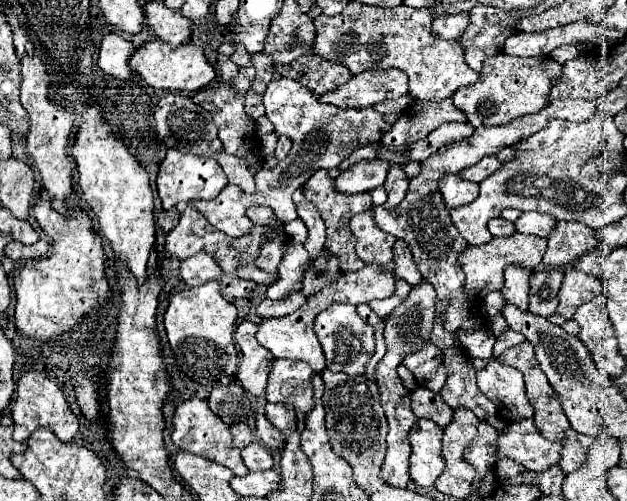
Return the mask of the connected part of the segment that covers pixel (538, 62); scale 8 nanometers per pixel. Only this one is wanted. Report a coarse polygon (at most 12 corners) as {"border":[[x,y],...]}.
{"border":[[549,57],[485,59],[453,93],[473,127],[507,125],[549,103],[561,65]]}

